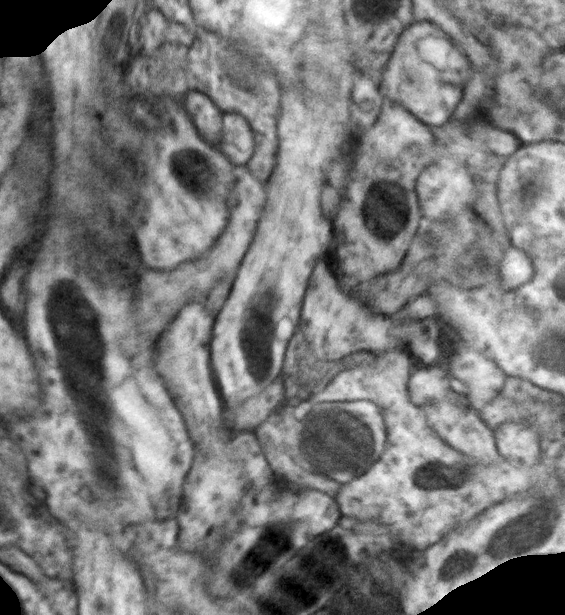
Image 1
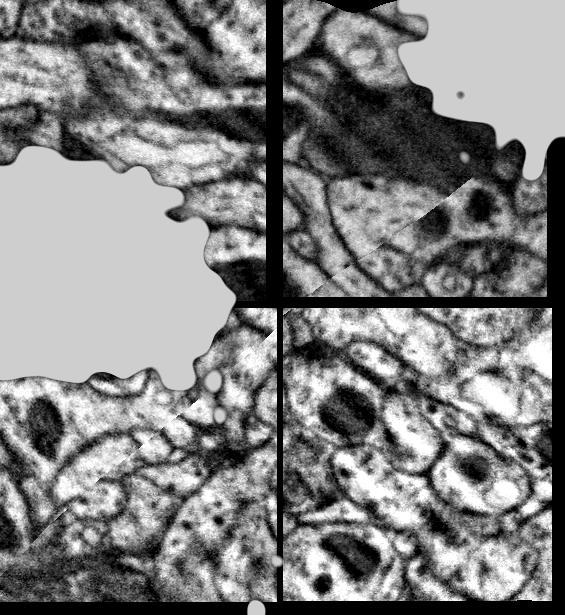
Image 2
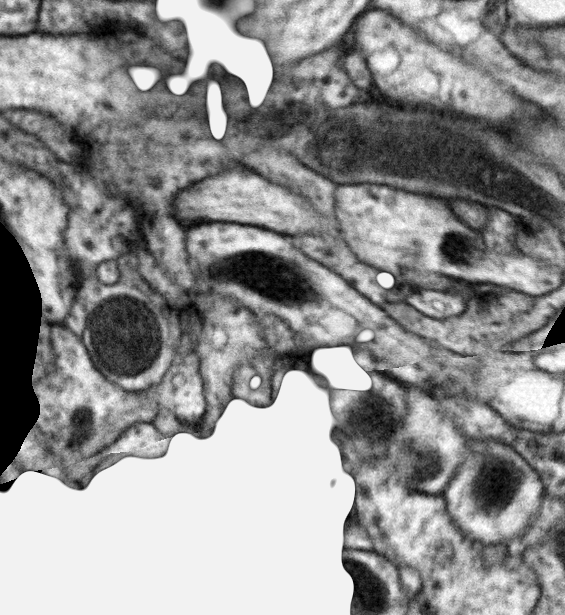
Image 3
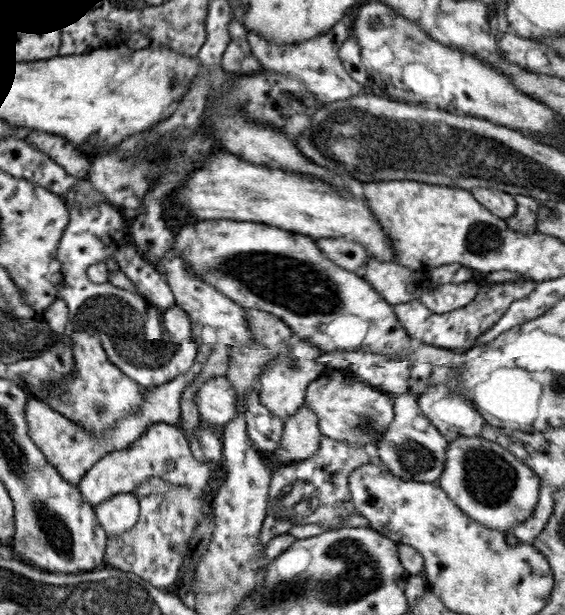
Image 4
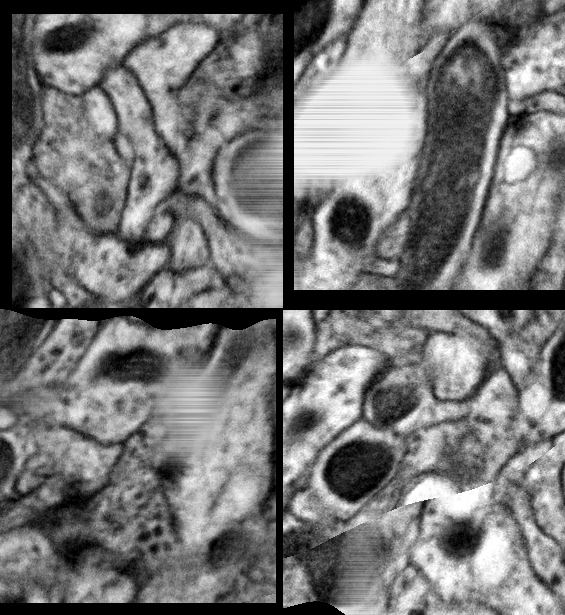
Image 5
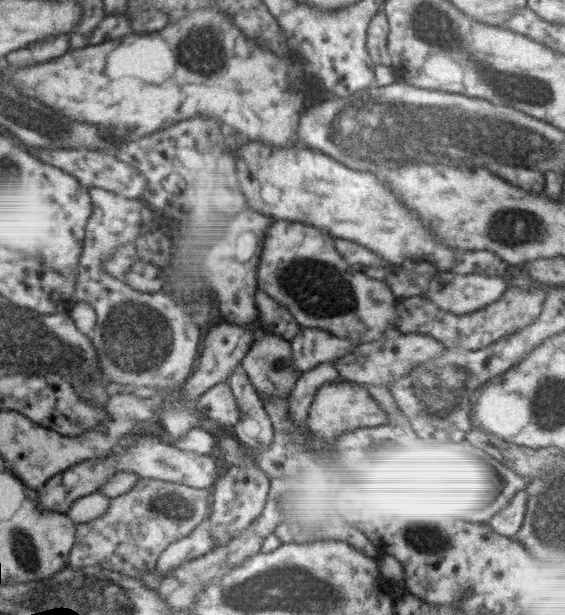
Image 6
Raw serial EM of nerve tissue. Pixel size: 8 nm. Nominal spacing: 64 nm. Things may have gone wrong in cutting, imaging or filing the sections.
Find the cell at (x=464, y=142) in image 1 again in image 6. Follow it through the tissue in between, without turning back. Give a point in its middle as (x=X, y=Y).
(x=444, y=560)

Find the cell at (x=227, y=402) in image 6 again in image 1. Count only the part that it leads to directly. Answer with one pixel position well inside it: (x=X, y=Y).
(x=427, y=484)

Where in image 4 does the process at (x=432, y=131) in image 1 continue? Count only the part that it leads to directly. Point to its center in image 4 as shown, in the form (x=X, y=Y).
(x=412, y=448)

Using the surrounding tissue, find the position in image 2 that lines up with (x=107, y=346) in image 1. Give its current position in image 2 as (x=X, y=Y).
(x=260, y=146)

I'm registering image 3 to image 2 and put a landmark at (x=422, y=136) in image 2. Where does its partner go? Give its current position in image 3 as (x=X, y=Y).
(x=424, y=152)

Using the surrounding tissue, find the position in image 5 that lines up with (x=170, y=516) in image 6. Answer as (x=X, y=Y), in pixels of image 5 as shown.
(x=95, y=195)

